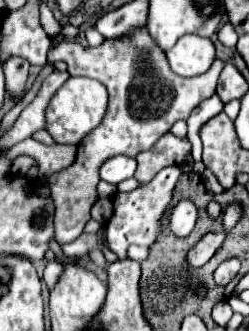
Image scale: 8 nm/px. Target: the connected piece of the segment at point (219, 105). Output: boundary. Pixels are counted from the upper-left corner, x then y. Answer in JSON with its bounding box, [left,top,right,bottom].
[187,96,223,162]

